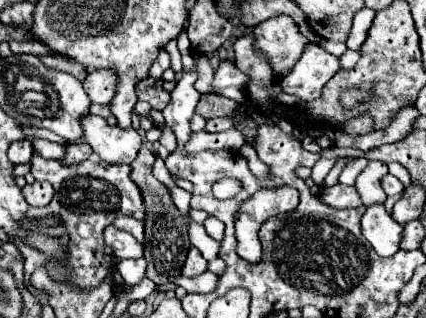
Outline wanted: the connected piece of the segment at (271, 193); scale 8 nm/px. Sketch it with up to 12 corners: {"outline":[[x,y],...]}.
{"outline":[[294,186],[262,188],[236,214],[236,254],[260,262],[258,228],[298,206]]}

